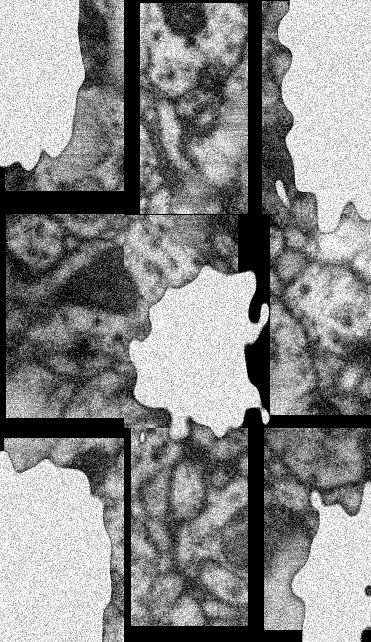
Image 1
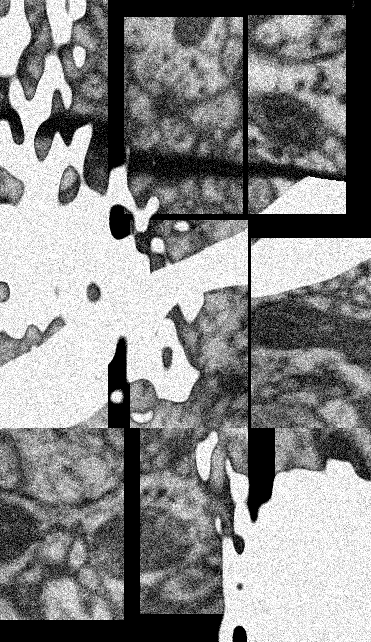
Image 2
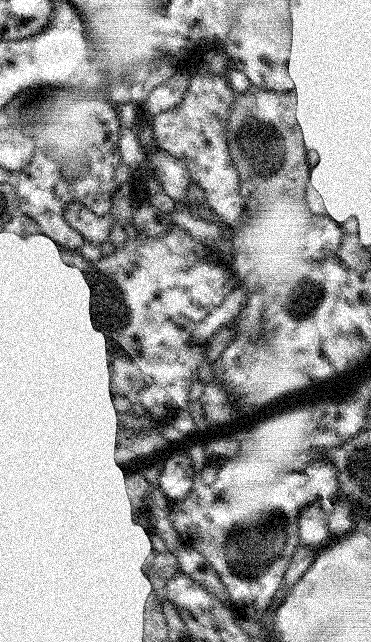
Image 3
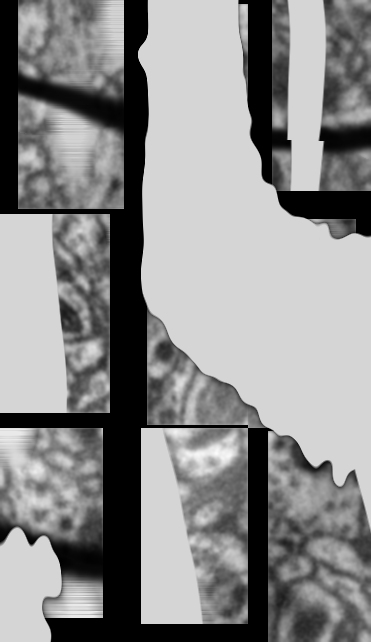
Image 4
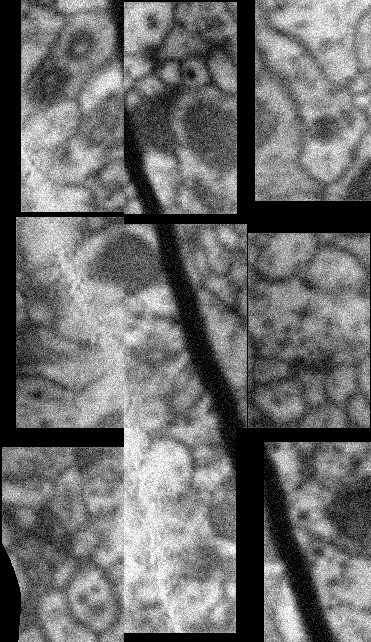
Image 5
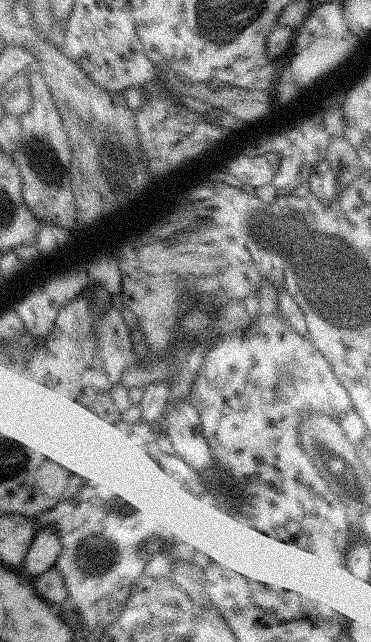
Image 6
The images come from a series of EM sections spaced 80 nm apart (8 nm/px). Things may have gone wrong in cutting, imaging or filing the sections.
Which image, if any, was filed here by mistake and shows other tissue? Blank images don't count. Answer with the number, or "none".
none

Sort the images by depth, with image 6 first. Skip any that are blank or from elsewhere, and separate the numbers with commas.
6, 3, 2, 1, 5, 4

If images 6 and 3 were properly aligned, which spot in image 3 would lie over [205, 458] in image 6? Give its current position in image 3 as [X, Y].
[166, 479]

